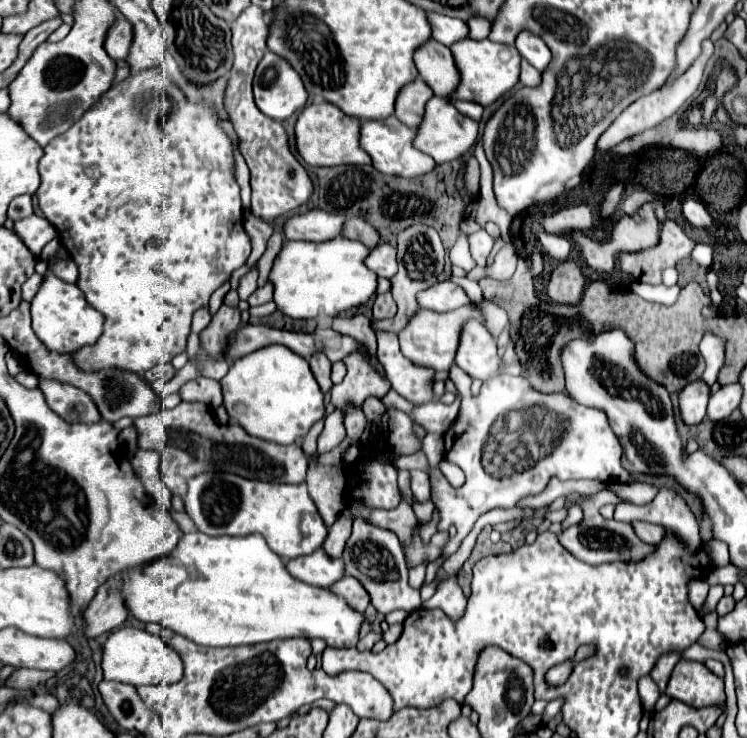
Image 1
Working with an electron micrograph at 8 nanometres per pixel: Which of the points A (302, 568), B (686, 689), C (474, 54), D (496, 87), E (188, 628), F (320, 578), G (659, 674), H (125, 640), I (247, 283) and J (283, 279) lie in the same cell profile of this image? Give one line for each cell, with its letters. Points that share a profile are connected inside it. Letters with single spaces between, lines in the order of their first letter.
A F
B
C D
E
G
H
I
J

